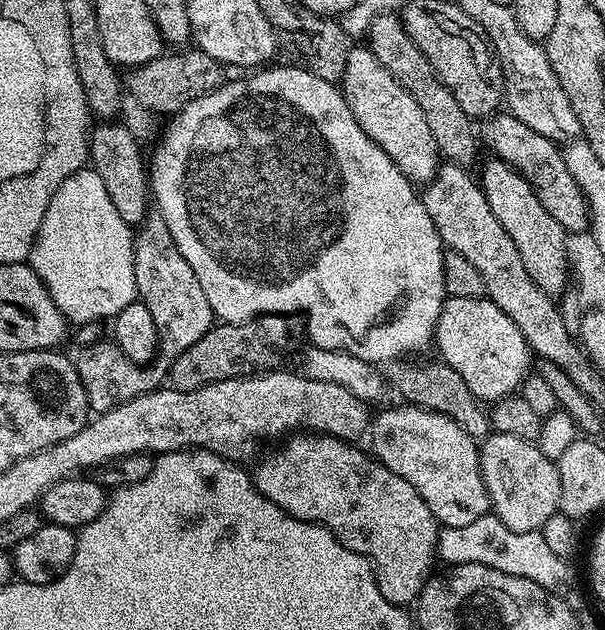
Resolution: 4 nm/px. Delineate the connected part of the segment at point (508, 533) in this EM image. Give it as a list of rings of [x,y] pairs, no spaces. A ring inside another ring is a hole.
[[[486,515],[475,519],[475,523],[467,523],[467,527],[442,528],[437,535],[437,555],[446,566],[479,563],[483,567],[491,567],[495,571],[503,571],[507,575],[519,575],[519,579],[531,579],[531,583],[539,583],[549,593],[565,595],[569,584],[573,581],[573,569],[566,558],[554,555],[550,545],[543,540],[539,531],[511,531],[498,517]]]

